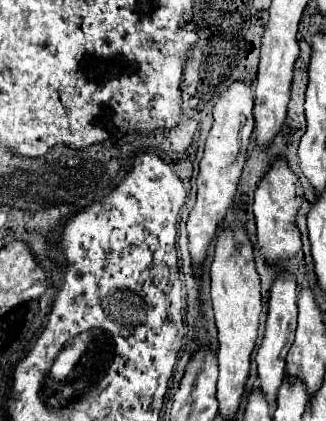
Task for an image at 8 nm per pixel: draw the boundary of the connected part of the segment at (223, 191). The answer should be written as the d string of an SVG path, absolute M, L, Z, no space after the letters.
M243 78L243 80L235 80L227 90L221 92L215 108L213 108L213 126L209 130L209 136L205 140L205 152L203 152L203 158L199 162L199 174L197 174L197 202L189 214L189 220L187 220L187 234L189 234L189 250L191 250L191 258L193 258L193 264L197 266L197 274L199 274L199 266L201 262L205 260L205 254L207 254L207 248L211 244L211 240L215 238L217 234L217 224L223 220L225 212L229 210L229 206L233 204L233 196L235 196L235 190L237 190L237 182L239 182L239 176L241 176L241 168L245 164L245 154L247 154L247 144L251 140L251 132L253 132L253 82Z

